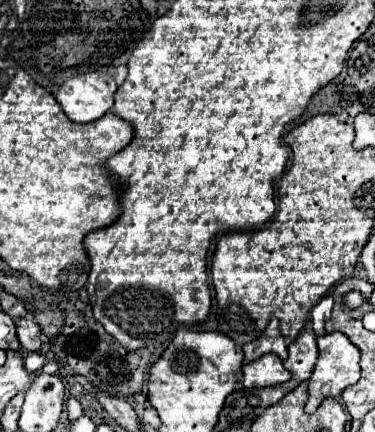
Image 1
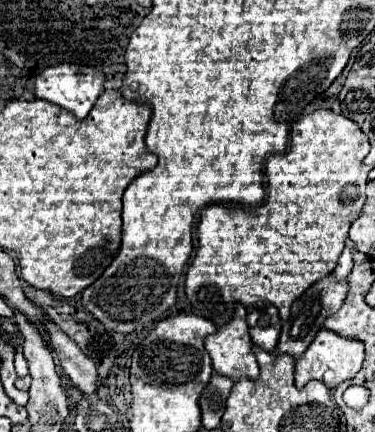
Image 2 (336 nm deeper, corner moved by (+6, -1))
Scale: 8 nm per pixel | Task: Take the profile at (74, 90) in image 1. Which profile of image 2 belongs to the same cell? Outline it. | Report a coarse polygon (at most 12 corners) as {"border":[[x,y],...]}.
{"border":[[54,64],[36,76],[36,98],[86,118],[104,74]]}

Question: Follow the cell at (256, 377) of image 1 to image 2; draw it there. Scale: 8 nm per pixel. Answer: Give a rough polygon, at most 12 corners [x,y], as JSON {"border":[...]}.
{"border":[[246,310],[206,336],[218,374],[258,378]]}

